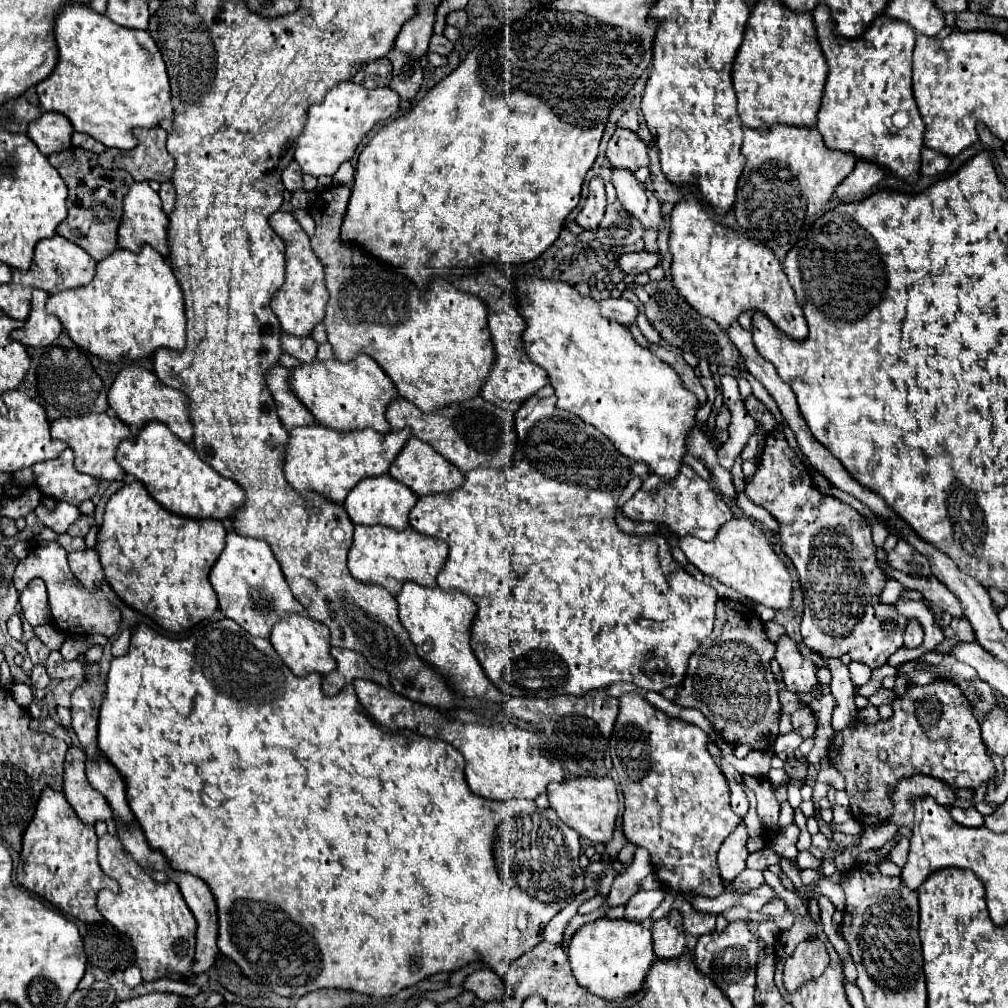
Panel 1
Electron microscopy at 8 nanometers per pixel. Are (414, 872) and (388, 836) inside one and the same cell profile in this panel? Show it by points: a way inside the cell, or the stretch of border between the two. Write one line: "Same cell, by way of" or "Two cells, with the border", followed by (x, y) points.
Same cell, by way of (414, 855)

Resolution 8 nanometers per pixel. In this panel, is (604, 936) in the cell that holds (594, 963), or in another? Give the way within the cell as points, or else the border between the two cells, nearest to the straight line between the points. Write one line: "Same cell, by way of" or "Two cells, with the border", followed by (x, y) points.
Same cell, by way of (595, 950)

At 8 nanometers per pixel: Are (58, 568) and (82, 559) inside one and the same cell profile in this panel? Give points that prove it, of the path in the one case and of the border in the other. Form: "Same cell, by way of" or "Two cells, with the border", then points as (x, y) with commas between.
Two cells, with the border (68, 554), (68, 563), (71, 567), (71, 570), (73, 571), (74, 577), (77, 577), (86, 587), (92, 589), (94, 587), (101, 587)

